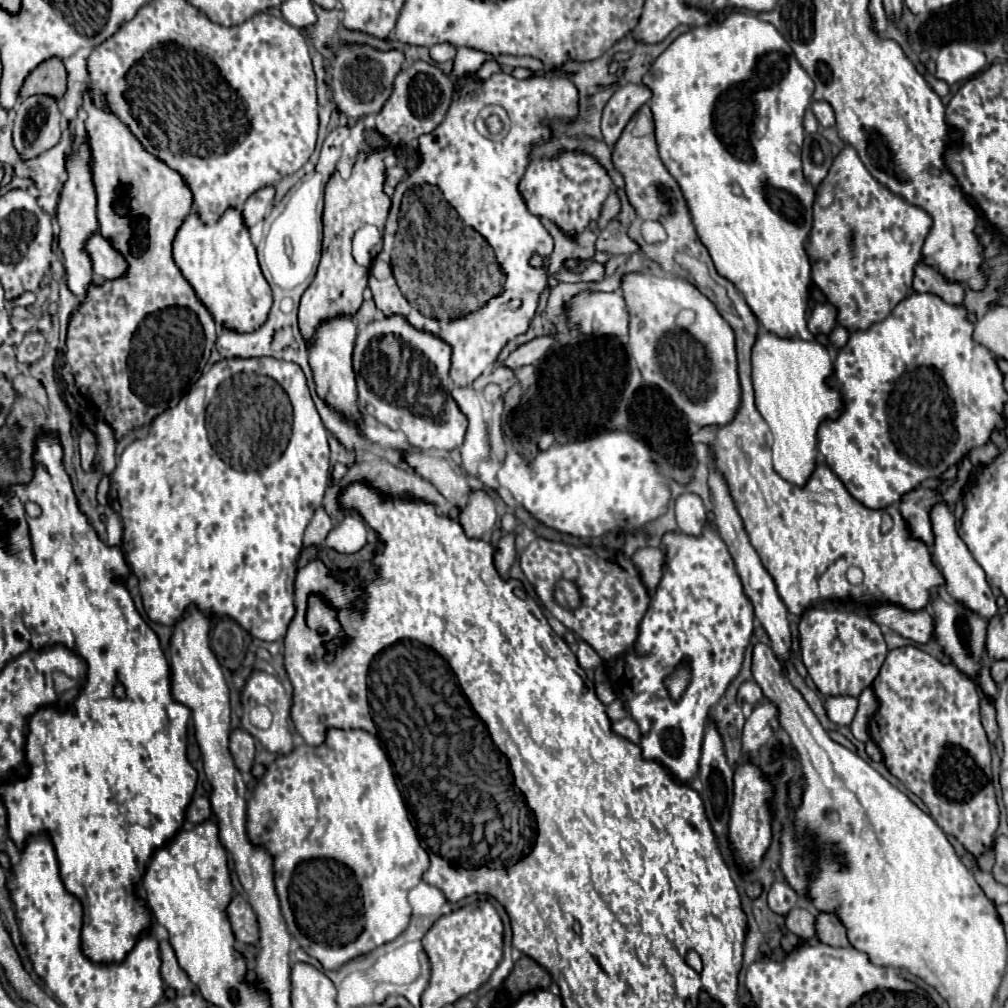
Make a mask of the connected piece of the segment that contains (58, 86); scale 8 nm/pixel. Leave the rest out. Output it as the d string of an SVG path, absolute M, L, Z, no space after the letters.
M47 59L39 67L35 67L29 77L25 79L19 97L27 99L31 95L49 95L55 99L61 99L67 85L67 71L61 63L61 59Z

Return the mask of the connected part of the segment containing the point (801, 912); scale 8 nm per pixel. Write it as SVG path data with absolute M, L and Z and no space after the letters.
M795 907L785 919L785 925L791 933L799 935L801 939L811 939L815 937L815 913L807 907Z

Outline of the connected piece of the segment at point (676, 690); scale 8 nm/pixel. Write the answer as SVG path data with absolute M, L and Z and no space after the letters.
M683 667L675 669L675 673L673 673L665 683L667 683L667 689L669 689L671 697L673 697L673 699L679 699L679 697L683 695L687 683L689 683L689 673L687 673L687 669L683 669Z

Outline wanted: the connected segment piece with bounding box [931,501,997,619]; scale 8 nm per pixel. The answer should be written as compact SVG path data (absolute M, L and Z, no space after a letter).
M939 501L939 505L935 505L935 509L931 509L931 527L933 527L933 533L935 533L935 545L931 545L931 559L935 561L937 569L943 573L945 591L953 599L965 603L971 611L979 613L985 619L991 619L997 613L995 597L993 597L991 589L989 589L989 583L985 579L983 569L971 557L971 551L967 549L967 545L963 543L963 539L957 533L953 507L951 505L943 505L943 501Z

